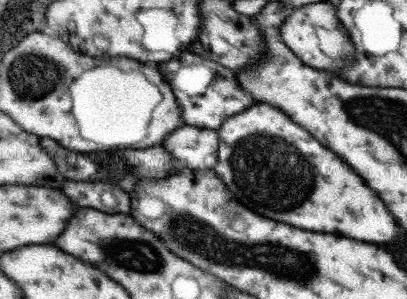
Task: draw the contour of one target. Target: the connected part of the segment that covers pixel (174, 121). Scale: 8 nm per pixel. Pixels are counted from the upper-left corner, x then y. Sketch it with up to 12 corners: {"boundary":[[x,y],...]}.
{"boundary":[[156,65],[138,70],[162,95],[152,109],[144,141],[130,149],[160,146],[184,125],[180,109]]}

